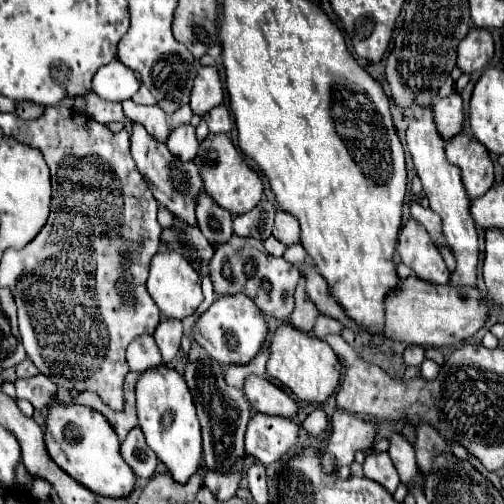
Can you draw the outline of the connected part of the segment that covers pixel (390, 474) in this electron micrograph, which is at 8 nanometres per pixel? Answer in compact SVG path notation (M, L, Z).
M370 453L364 461L364 477L380 483L388 493L394 493L400 483L388 453Z

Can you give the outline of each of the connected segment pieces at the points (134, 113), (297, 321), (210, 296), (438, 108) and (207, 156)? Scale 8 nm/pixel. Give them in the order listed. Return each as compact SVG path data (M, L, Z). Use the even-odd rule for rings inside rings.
M124 101L122 107L132 123L140 123L156 141L166 143L170 127L166 113L158 105L136 105L134 101Z
M298 281L294 297L296 297L296 305L294 305L294 311L290 315L290 323L300 331L312 331L312 327L316 323L316 317L318 317L318 313L316 313L318 309L310 301L310 297L306 295L304 281Z
M209 276L201 277L201 288L204 295L204 300L196 310L195 319L198 319L198 317L216 300L216 294Z
M458 91L440 99L432 109L434 109L434 121L444 139L450 139L462 131L464 109L462 109L462 97Z
M208 135L200 143L200 151L194 159L196 167L204 177L204 191L222 207L228 209L232 215L248 213L260 199L262 199L262 179L256 171L248 167L244 157L238 153L234 143L228 135Z

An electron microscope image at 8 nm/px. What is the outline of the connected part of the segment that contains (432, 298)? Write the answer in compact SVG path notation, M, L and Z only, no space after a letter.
M420 277L402 279L402 289L386 299L386 337L424 347L452 347L470 339L490 317L488 297L476 289L452 289L450 285L432 285Z

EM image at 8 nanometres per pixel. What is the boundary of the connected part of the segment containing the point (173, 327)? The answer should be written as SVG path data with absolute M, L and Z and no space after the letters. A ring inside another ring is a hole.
M168 319L162 321L154 333L154 339L158 343L158 349L162 353L164 363L170 363L174 355L180 349L180 339L182 339L182 323L178 319Z

